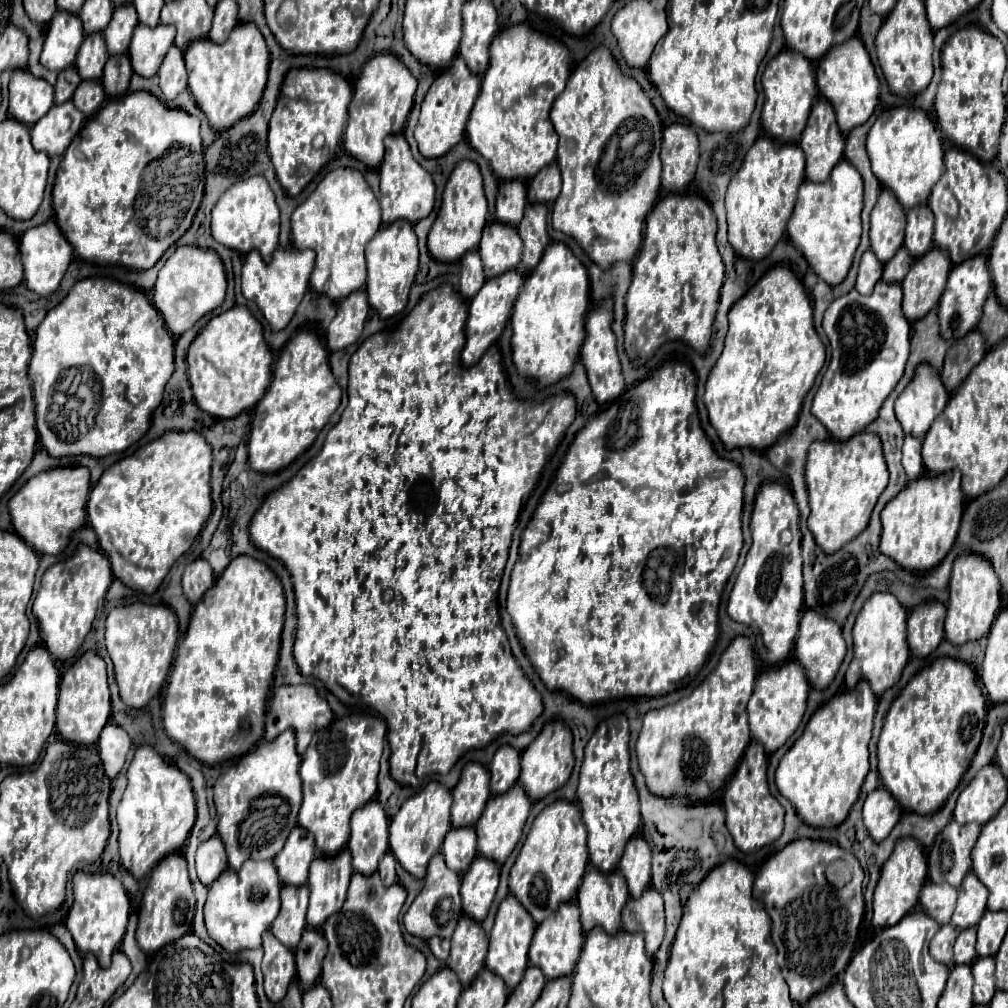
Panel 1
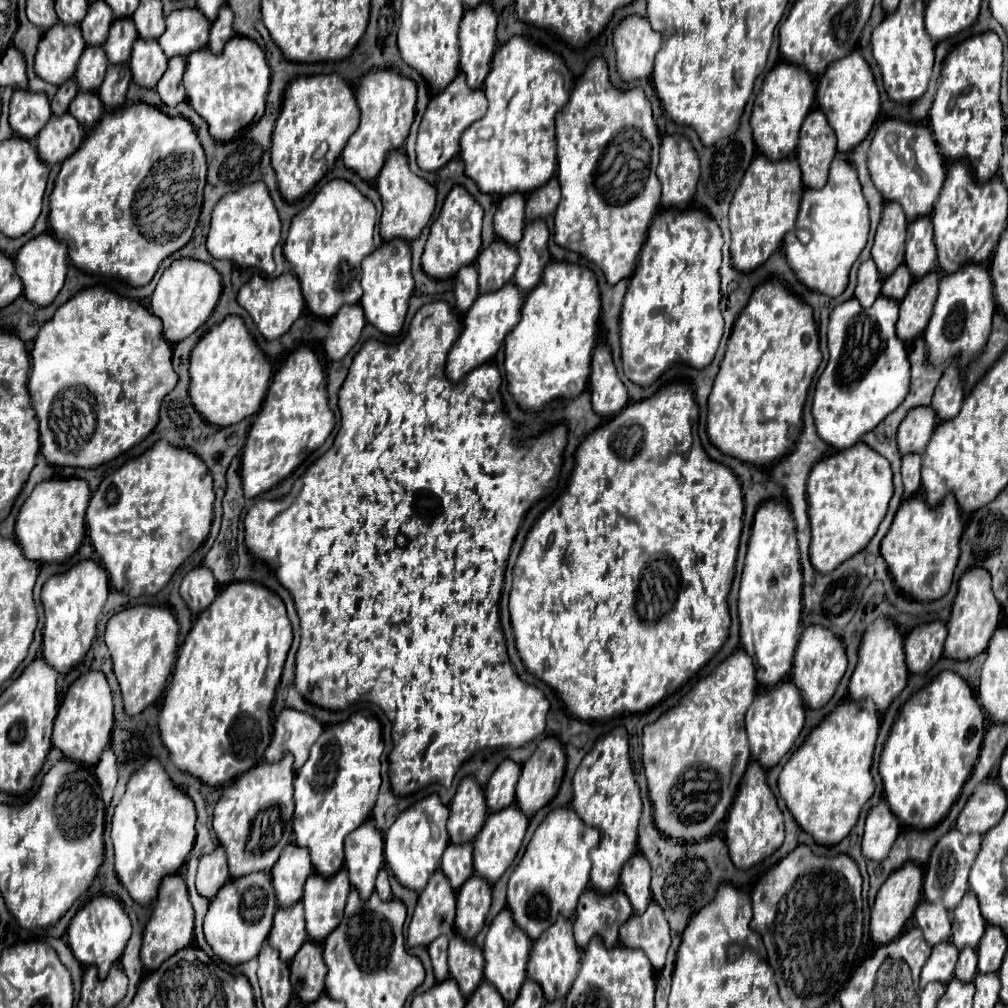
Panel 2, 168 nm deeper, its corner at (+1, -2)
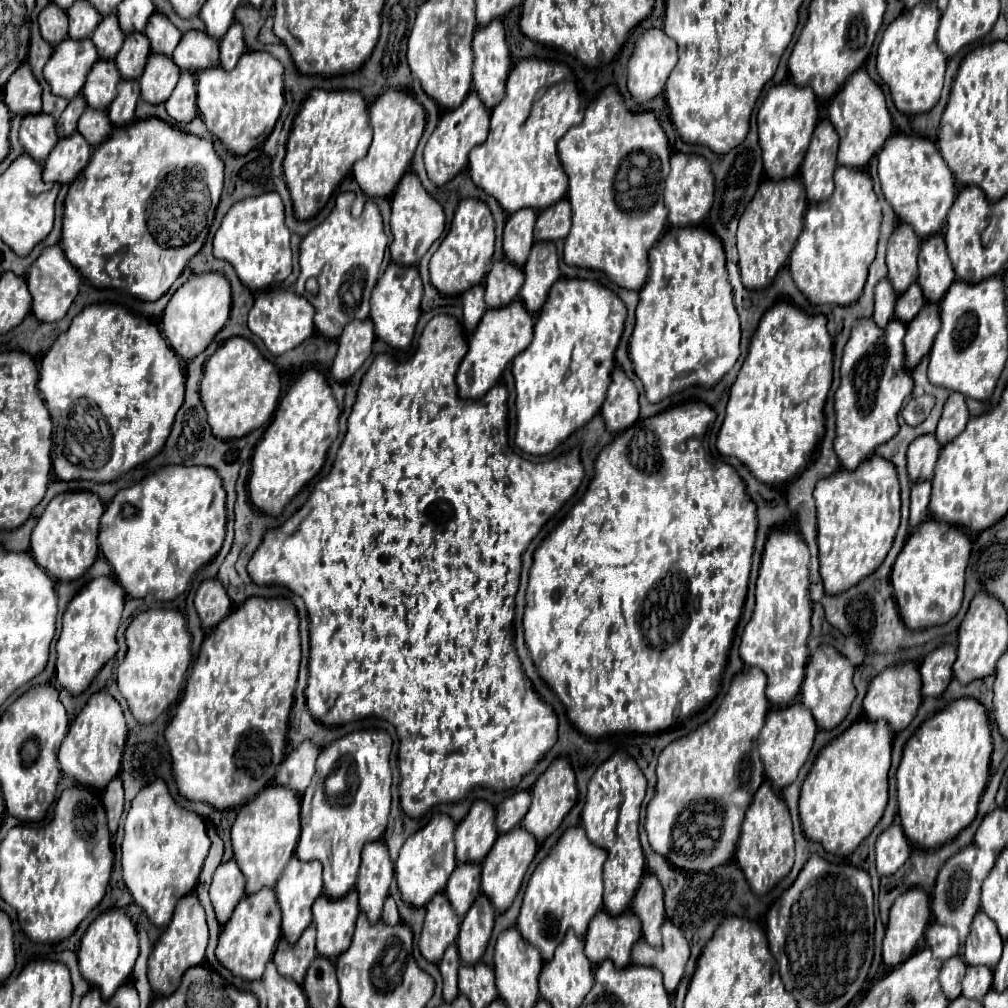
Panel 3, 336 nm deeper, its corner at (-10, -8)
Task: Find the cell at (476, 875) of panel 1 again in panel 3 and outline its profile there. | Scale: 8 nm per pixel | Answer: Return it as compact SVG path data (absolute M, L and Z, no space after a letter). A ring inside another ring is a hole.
M481 894L461 922L461 932L457 938L461 962L475 964L481 960L493 930L493 920L495 908L491 906L491 900L485 894Z

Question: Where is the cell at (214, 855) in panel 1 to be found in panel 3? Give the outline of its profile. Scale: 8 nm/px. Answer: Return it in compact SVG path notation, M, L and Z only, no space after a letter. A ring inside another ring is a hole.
M229 860L217 866L209 894L211 894L211 904L215 908L219 924L225 924L233 908L245 894L245 878L235 860Z

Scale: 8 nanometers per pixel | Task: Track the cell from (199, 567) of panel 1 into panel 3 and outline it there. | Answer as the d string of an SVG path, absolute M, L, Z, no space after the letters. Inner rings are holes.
M217 578L203 580L195 594L195 608L201 618L203 630L211 630L217 626L231 610L231 600L223 588L223 584Z

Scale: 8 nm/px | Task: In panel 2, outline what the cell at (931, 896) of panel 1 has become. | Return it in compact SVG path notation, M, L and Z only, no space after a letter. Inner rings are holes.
M920 902L914 912L914 918L930 946L936 946L948 940L948 936L952 934L950 932L950 914L946 908L940 908L940 904Z

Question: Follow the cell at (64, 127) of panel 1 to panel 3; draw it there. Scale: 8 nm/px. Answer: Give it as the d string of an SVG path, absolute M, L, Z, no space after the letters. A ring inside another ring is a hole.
M75 132L71 134L71 138L61 138L45 160L43 180L69 184L87 166L89 158L91 146L83 138L83 134Z

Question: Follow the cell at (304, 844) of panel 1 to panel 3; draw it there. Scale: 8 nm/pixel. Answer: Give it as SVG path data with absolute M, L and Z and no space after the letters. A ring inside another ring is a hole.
M291 858L291 862L287 864L285 872L281 874L281 878L277 880L275 892L277 892L277 902L281 906L283 912L283 922L281 922L281 930L283 936L287 936L291 942L295 942L303 930L311 924L311 904L313 900L321 894L323 890L323 882L321 882L321 864L317 860L311 862L299 862L299 858Z

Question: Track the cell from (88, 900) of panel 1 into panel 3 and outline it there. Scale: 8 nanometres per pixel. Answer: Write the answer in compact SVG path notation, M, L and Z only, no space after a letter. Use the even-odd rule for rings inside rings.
M123 910L103 912L99 918L91 922L87 932L83 934L77 956L79 956L79 970L83 978L91 986L99 988L101 996L109 1000L113 992L129 980L129 974L139 956L139 934L137 934L135 924Z

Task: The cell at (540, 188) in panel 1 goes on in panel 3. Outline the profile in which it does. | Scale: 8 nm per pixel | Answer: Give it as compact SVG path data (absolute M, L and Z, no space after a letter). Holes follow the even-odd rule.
M567 198L539 212L535 224L535 240L557 240L565 238L571 228L571 204Z

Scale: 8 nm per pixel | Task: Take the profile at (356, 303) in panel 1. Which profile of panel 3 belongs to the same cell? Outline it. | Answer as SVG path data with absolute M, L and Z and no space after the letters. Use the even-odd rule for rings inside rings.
M371 320L349 322L343 334L339 336L339 350L337 350L331 374L339 382L353 376L371 354L373 340L375 340L375 330L371 326Z

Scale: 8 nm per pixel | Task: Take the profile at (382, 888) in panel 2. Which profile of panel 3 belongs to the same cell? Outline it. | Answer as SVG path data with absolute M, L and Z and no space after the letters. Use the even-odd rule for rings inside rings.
M387 896L387 900L385 900L385 906L383 906L383 920L385 920L387 924L397 924L397 922L401 920L399 910L397 910L397 904L395 904L395 900L393 900L391 896Z

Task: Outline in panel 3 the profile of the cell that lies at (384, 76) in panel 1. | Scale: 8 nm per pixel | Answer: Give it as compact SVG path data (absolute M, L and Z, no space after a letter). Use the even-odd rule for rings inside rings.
M385 90L371 106L373 142L365 158L353 166L353 176L367 196L391 196L399 178L409 170L415 148L423 136L425 110L413 94L405 90Z

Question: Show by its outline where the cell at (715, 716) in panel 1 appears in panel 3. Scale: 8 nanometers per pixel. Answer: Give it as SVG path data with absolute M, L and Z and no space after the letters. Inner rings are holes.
M751 668L741 670L731 680L729 692L725 694L717 712L705 724L697 726L695 730L681 736L679 740L673 740L659 756L657 788L653 800L647 806L645 830L651 848L663 854L665 858L669 858L669 862L681 870L709 872L711 868L729 862L735 854L743 814L753 794L765 780L763 762L759 758L759 752L755 750L757 748L755 742L763 728L765 714L769 708L765 686L767 686L767 678L763 678L761 670L751 670Z

